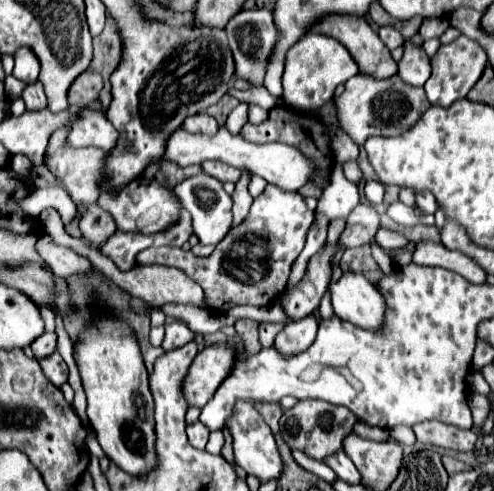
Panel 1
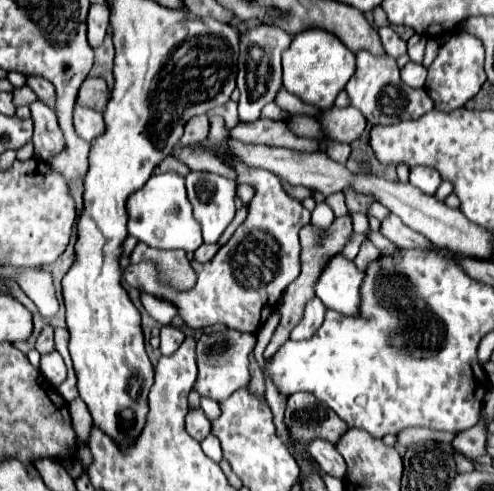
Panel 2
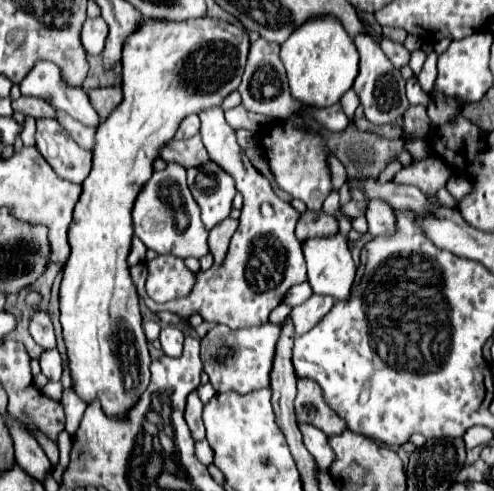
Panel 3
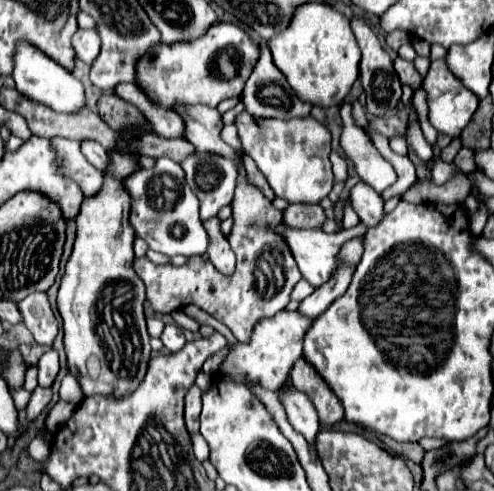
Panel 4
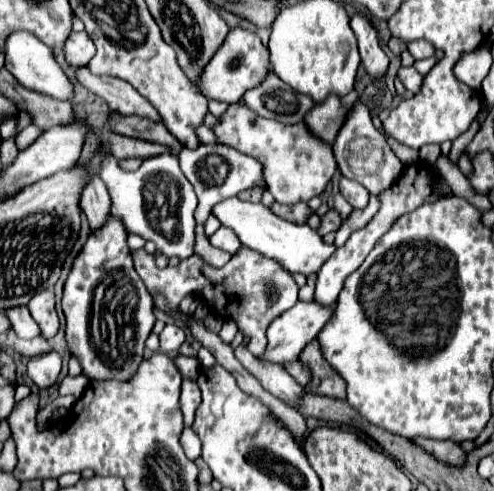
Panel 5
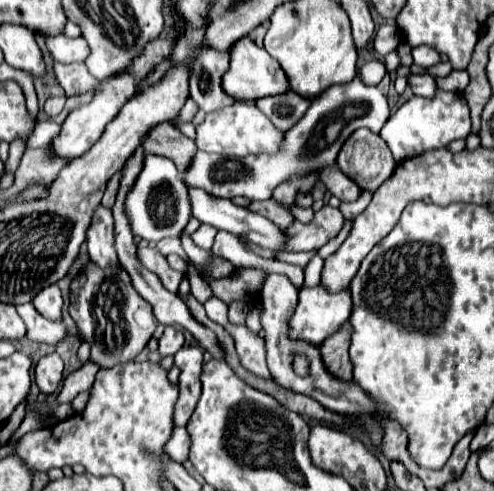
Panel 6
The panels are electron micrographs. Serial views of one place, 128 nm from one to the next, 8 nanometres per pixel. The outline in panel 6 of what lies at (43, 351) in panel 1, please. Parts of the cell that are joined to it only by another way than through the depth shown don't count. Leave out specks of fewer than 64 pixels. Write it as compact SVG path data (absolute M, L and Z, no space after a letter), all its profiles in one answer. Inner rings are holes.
M50 284L48 288L42 288L34 296L34 302L32 304L36 306L36 310L42 316L48 316L50 320L58 320L62 316L62 304L64 304L58 284Z

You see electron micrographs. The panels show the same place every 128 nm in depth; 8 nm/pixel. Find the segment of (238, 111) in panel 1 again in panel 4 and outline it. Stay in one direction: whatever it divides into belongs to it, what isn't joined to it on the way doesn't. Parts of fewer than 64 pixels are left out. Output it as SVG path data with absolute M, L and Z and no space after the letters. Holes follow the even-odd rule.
M262 46L262 56L260 56L258 64L254 66L250 78L246 80L246 86L244 86L244 92L242 92L240 100L244 102L246 110L248 110L252 116L258 116L258 118L280 118L280 120L304 118L304 116L310 114L310 108L312 108L312 104L302 102L302 100L298 98L298 94L296 94L294 88L288 84L288 80L284 78L284 74L274 66L272 56L270 56L270 52L268 52L268 46Z

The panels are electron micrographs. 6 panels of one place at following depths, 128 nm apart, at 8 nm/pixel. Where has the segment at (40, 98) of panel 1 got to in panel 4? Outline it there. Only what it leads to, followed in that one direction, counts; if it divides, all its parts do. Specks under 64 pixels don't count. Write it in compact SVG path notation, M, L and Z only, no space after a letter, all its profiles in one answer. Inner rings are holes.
M52 138L52 144L62 160L62 170L76 180L76 184L82 188L84 196L96 196L104 184L104 176L84 158L80 152L80 142L66 140L66 138Z

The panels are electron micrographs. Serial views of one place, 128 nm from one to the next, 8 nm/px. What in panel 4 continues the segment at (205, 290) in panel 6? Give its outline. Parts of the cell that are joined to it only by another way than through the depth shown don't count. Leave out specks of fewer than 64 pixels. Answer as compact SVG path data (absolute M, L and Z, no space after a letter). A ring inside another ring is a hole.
M86 140L86 142L82 142L82 154L88 158L88 162L94 166L94 168L98 168L102 174L106 172L106 168L110 166L110 154L100 146L100 144L96 144L96 142L92 142L92 140ZM158 158L154 168L138 170L132 172L132 176L126 176L124 188L132 198L130 224L152 250L166 254L168 258L176 254L194 256L206 252L208 234L198 216L198 198L190 190L184 178L184 170L178 162L170 158Z

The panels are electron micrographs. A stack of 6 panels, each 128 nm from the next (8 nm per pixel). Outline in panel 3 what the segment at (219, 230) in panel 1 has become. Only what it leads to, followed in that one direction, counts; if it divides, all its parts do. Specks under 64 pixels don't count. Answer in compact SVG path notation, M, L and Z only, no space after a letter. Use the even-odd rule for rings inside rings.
M208 162L200 168L188 168L188 186L202 210L202 222L208 230L228 218L236 188L232 176L218 164Z

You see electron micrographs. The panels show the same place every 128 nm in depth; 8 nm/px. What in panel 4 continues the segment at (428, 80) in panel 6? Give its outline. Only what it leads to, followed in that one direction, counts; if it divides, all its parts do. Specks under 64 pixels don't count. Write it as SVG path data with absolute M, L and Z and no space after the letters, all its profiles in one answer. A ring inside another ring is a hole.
M396 58L394 68L396 68L396 74L400 76L402 86L410 86L410 88L416 92L416 90L418 90L418 86L420 86L420 82L422 82L422 76L416 72L414 64L412 64L412 62L408 62L408 60Z

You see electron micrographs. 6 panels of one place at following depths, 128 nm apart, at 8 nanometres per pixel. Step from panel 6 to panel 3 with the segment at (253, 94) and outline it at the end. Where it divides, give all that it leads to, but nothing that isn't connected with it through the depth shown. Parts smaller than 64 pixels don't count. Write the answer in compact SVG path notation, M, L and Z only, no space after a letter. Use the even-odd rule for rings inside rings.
M198 18L198 20L188 20L188 22L164 22L164 20L146 20L144 26L140 26L124 44L122 50L122 90L124 90L124 100L122 104L108 116L106 122L102 122L96 130L96 148L94 148L94 164L92 164L92 172L90 176L84 180L82 184L82 196L74 208L74 220L72 220L72 228L68 230L68 240L70 240L70 258L64 264L64 278L60 284L60 324L62 324L62 336L64 336L64 344L68 350L68 366L70 366L70 376L72 376L72 386L76 390L76 394L84 400L84 402L92 402L92 400L100 400L102 402L102 410L106 412L106 416L110 418L122 418L126 416L126 412L138 402L138 398L142 396L142 392L146 390L148 382L150 382L150 354L148 354L148 342L142 330L142 316L140 316L140 308L138 308L138 292L136 286L132 284L130 278L130 270L128 270L128 252L130 252L130 244L132 244L132 206L134 200L140 192L140 188L144 186L144 182L152 176L152 162L158 158L158 150L174 138L174 132L178 128L178 124L190 116L196 114L204 108L212 108L212 106L220 106L222 100L234 92L240 86L242 74L244 74L244 66L246 66L246 58L248 58L248 32L240 26L234 26L230 22L224 20L216 20L216 18Z

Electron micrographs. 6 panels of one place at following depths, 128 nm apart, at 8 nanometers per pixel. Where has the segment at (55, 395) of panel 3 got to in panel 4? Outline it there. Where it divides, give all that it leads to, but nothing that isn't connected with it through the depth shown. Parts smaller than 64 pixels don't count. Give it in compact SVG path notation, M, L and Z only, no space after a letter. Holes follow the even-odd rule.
M37 386L33 391L30 401L24 410L18 411L19 424L22 430L28 428L29 423L37 418L41 412L47 407L52 399L51 388Z

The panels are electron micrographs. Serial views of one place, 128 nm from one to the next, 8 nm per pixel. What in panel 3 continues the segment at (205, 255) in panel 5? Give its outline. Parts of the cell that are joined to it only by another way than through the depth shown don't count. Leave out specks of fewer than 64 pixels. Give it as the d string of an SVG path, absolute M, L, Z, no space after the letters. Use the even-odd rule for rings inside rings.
M228 218L226 222L220 222L216 228L210 230L208 244L210 244L210 254L214 256L214 264L222 264L224 262L230 238L236 232L236 228L238 228L238 220Z

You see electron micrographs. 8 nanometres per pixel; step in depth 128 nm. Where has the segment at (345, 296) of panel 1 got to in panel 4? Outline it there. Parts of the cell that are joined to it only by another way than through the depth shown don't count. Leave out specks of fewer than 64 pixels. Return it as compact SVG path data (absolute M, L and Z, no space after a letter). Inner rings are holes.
M280 222L278 226L272 226L272 230L274 230L274 232L280 232L280 236L284 236L284 240L286 240L286 244L288 244L288 248L290 248L290 252L292 252L296 264L298 264L298 270L300 270L302 278L308 280L308 282L316 288L316 286L324 284L324 282L332 276L332 272L334 272L334 268L336 268L336 264L338 264L336 254L340 252L342 244L344 244L346 240L350 240L350 238L364 236L368 229L360 222L353 228L342 229L342 232L326 234L326 232L322 232L320 228L318 228L318 230L314 230L314 228L312 228L312 230L298 230L298 228L288 228L286 224Z

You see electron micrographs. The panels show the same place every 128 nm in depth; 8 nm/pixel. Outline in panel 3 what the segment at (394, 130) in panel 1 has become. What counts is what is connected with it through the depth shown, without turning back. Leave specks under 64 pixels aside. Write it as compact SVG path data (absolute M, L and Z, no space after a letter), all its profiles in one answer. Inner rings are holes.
M362 32L354 38L356 48L360 52L360 72L358 78L354 82L354 90L360 96L362 108L364 108L364 116L372 122L372 124L388 124L388 122L396 122L398 116L404 116L404 112L408 110L408 100L406 100L406 92L404 92L404 78L400 74L400 70L396 70L392 66L392 62L386 58L386 54L382 52L380 44L374 40L372 34Z

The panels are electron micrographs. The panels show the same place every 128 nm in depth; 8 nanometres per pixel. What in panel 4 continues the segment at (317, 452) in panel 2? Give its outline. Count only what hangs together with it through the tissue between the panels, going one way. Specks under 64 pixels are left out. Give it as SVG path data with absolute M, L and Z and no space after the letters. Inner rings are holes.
M294 386L278 390L278 398L294 430L298 430L310 444L314 444L314 438L320 428L318 428L318 414L312 400Z

